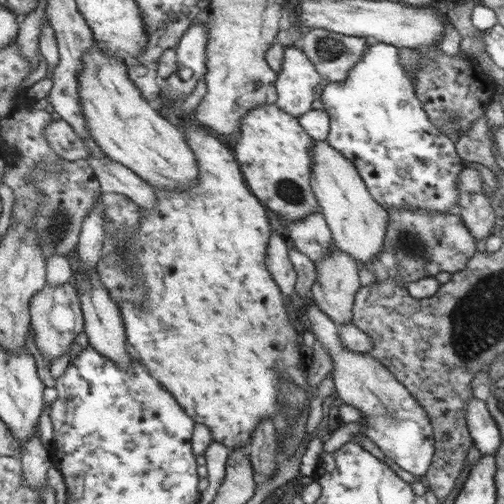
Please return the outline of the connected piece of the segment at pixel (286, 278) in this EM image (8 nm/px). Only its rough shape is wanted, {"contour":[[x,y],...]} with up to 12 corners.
{"contour":[[272,233],[266,265],[284,298],[296,294],[296,272],[284,236]]}

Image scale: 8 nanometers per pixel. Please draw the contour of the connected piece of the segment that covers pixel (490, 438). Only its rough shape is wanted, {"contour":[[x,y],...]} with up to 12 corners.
{"contour":[[468,403],[466,421],[481,454],[494,456],[500,432],[486,403]]}

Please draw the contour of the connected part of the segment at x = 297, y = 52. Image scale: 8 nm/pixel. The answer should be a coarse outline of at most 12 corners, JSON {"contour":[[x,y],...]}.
{"contour":[[299,45],[285,47],[275,104],[299,117],[323,79]]}

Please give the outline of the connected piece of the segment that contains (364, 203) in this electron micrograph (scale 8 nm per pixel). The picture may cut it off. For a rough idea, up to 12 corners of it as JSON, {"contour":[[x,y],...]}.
{"contour":[[315,141],[310,185],[336,248],[368,265],[387,208],[354,162]]}

